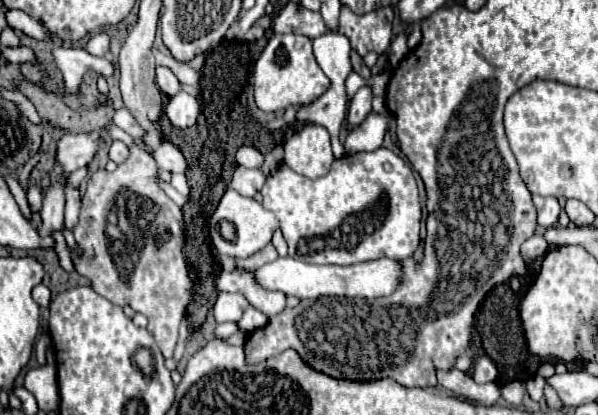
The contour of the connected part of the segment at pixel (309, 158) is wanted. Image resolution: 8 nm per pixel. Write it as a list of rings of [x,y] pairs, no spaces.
[[[320,124],[300,126],[284,146],[284,164],[306,178],[320,178],[332,164],[330,134]]]

